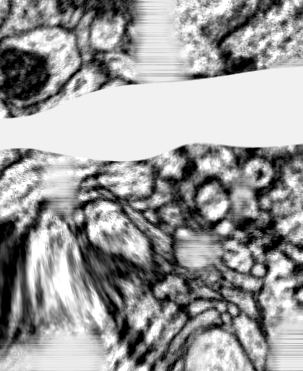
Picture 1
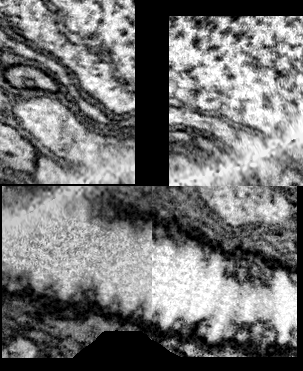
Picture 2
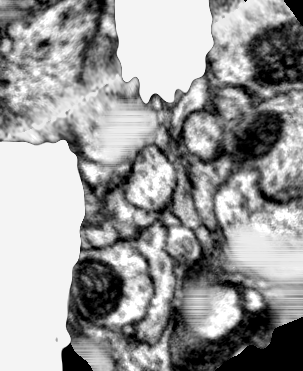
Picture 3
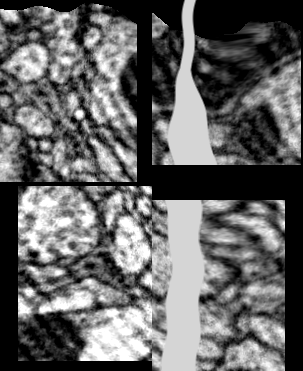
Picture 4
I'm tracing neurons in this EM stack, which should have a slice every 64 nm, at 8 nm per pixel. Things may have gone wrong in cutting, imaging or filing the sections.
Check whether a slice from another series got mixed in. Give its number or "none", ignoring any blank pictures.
2

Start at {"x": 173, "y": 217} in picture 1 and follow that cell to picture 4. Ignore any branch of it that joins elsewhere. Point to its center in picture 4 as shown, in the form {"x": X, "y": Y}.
{"x": 143, "y": 206}

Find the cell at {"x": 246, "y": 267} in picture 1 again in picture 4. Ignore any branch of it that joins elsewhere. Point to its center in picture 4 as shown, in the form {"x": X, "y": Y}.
{"x": 106, "y": 162}

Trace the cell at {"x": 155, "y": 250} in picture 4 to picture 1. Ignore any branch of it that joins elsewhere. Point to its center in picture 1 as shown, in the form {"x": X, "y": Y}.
{"x": 124, "y": 179}

